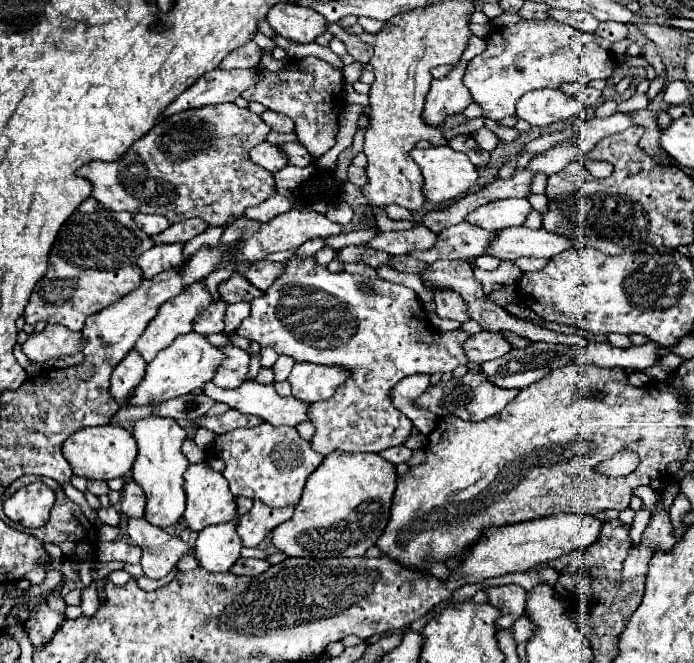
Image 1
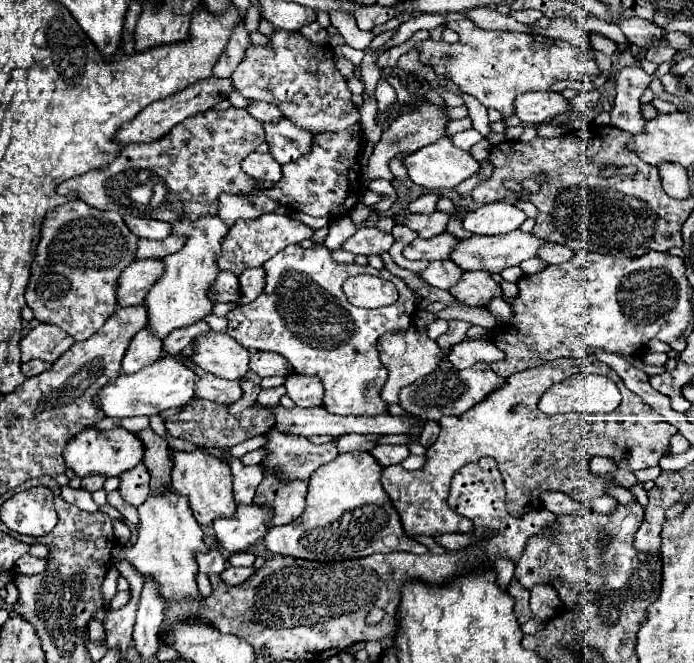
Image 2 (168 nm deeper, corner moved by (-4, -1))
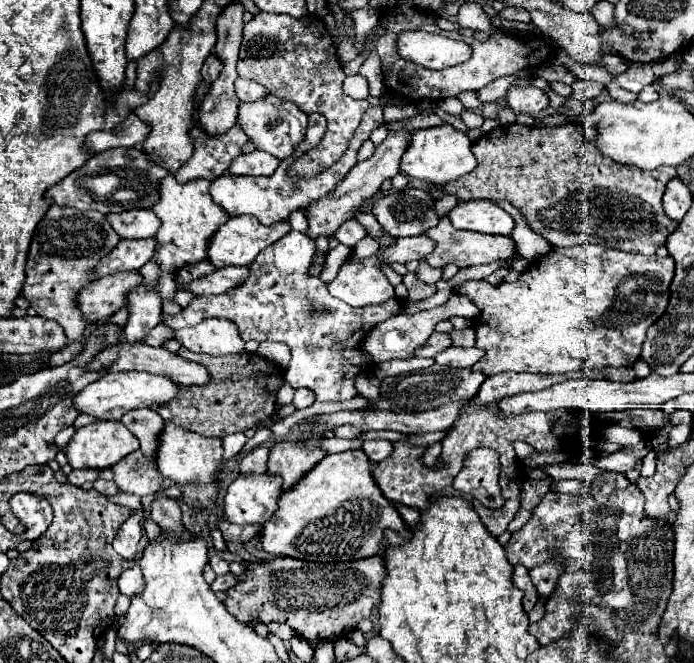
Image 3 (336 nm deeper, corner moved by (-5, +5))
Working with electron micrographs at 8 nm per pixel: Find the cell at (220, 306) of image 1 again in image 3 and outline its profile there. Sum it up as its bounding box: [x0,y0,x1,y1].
[145,324,175,346]

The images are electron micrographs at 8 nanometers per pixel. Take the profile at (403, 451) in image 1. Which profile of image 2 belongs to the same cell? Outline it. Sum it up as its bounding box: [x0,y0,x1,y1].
[370,446,408,466]

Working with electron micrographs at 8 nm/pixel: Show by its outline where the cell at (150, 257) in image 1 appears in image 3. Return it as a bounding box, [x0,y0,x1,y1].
[79,270,141,322]

